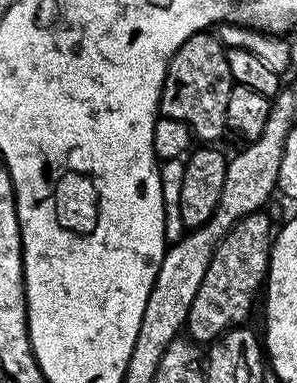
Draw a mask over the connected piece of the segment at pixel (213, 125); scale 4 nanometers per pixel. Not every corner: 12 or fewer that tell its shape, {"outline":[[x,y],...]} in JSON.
{"outline":[[209,32],[173,53],[159,107],[201,144],[226,137],[235,84]]}

